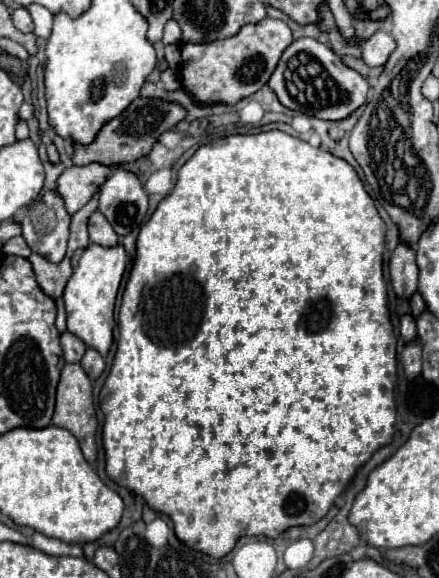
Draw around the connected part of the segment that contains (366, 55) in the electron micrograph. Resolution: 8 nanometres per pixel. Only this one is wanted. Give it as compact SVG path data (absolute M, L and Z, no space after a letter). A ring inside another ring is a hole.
M377 30L369 40L361 44L363 60L367 66L385 64L385 60L391 56L393 50L395 50L395 40L389 32L383 32L383 30Z

